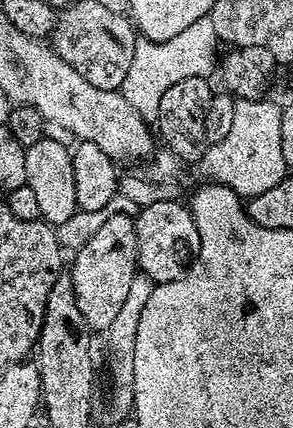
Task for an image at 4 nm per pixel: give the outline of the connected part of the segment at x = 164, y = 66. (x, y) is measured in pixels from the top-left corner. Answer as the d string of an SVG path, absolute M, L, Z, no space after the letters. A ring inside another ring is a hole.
M208 16L196 20L196 24L188 24L184 32L172 36L170 40L151 42L147 37L139 37L136 56L132 56L132 68L128 68L128 76L120 92L143 118L157 119L160 99L164 92L168 92L168 88L172 88L172 84L188 80L192 76L206 78L213 73L220 59L218 46L220 47L220 39L216 36L216 28L212 28L212 20Z

